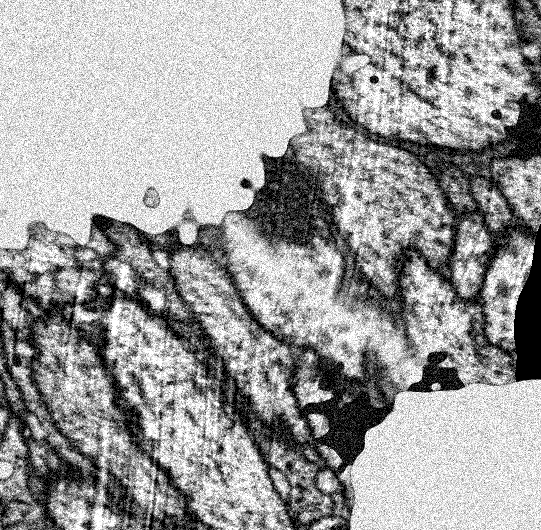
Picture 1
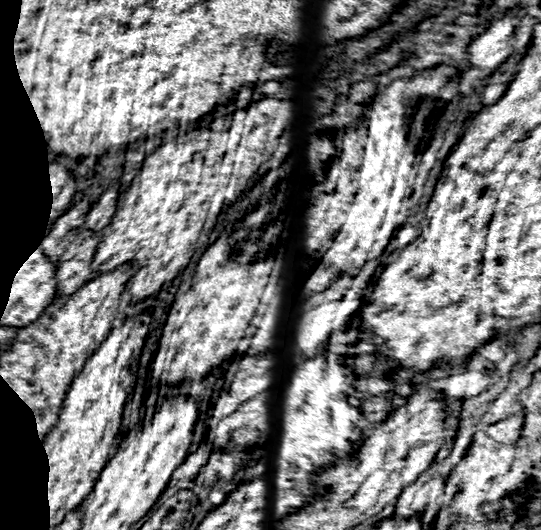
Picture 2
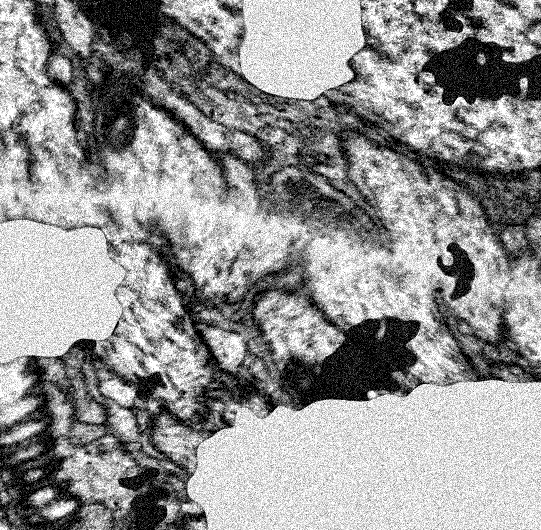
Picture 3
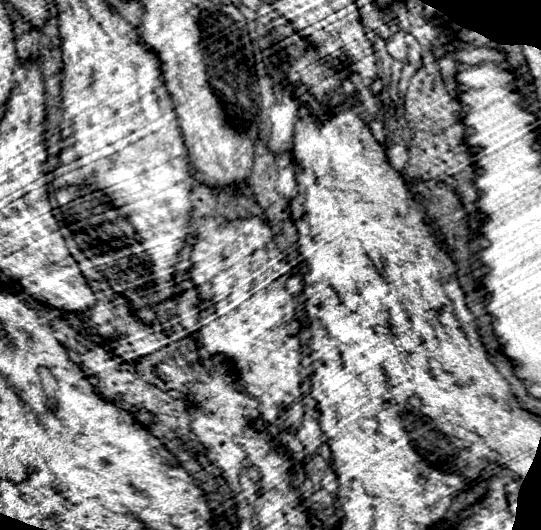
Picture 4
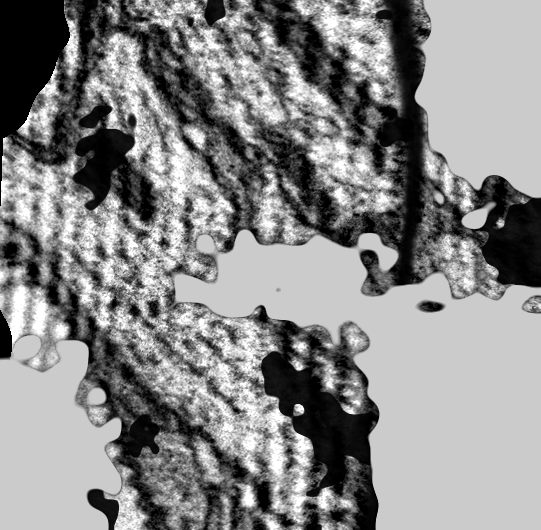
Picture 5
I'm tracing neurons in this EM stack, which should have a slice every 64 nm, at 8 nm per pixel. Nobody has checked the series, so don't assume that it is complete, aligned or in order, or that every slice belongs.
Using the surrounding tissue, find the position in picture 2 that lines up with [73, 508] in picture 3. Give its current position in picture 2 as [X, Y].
[506, 497]

